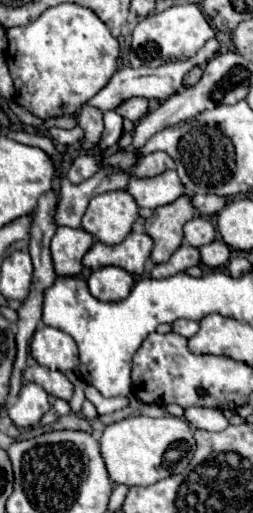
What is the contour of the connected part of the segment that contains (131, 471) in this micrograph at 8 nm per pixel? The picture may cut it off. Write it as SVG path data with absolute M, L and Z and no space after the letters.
M130 416L106 426L100 448L102 448L102 458L106 462L108 474L114 484L150 486L156 480L182 472L194 456L196 442L194 442L192 426L184 418Z

